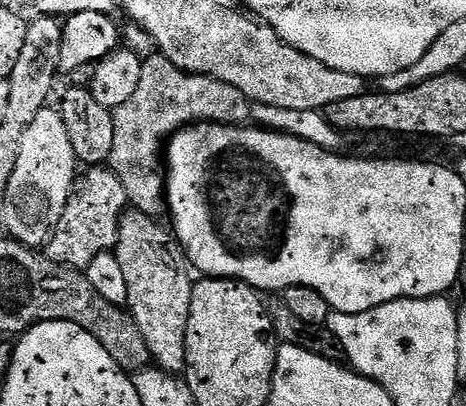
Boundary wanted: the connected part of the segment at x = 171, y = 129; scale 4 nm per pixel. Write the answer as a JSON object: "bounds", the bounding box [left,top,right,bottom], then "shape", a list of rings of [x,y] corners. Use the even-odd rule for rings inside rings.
{"bounds":[109,55,252,217],"shape":[[[152,55],[144,58],[141,81],[133,97],[113,113],[113,153],[109,166],[117,181],[125,185],[128,204],[141,213],[159,217],[167,211],[163,154],[171,136],[192,123],[246,124],[252,102],[241,89],[233,89],[233,85],[225,85],[225,81],[182,71],[164,55]]]}

